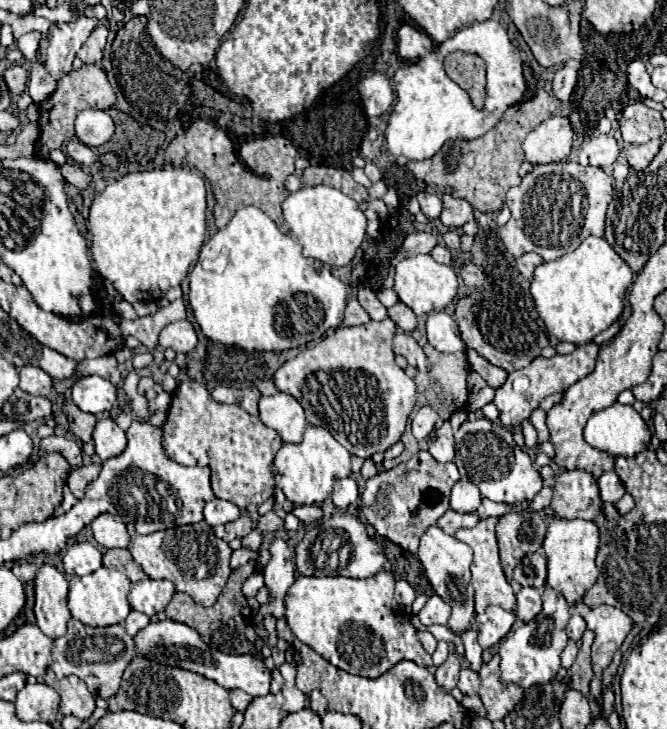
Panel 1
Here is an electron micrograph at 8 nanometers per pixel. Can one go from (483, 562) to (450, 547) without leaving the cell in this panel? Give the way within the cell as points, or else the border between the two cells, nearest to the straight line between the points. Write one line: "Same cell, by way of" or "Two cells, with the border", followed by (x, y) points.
Two cells, with the border (455, 536), (460, 542), (465, 542), (473, 550), (471, 585), (475, 592), (475, 609), (477, 613)

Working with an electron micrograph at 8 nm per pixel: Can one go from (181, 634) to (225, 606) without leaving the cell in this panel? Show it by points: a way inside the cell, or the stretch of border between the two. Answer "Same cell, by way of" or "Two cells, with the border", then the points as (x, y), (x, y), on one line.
Two cells, with the border (167, 617), (170, 620), (182, 622), (182, 624), (187, 624), (190, 628), (194, 628), (208, 646), (220, 652), (239, 655), (256, 654)

